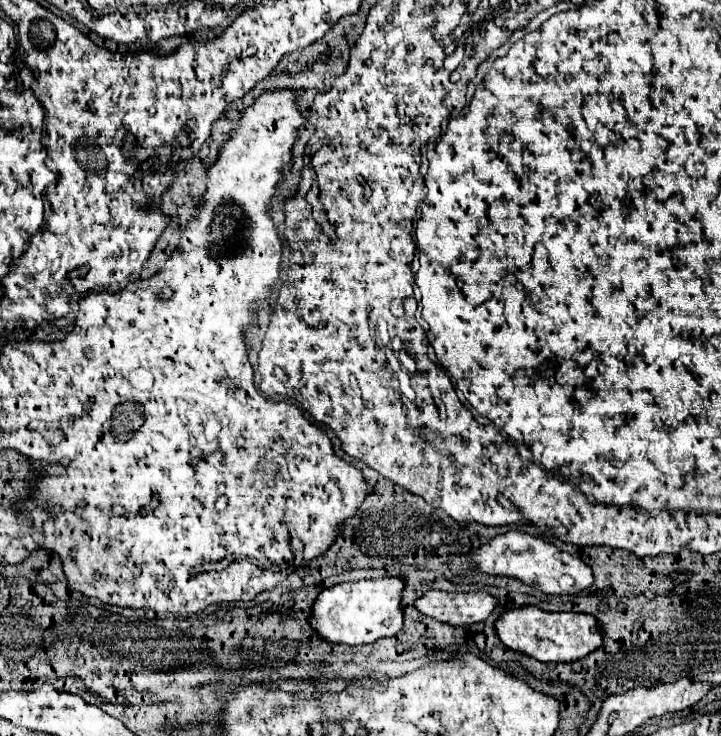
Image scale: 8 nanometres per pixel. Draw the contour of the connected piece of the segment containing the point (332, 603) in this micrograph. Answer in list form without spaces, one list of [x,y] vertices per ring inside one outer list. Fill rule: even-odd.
[[[397,577],[383,579],[363,579],[353,583],[339,583],[329,589],[323,589],[315,603],[311,605],[309,625],[311,629],[329,643],[345,643],[345,645],[361,645],[373,643],[381,637],[393,637],[403,625],[401,611],[401,595],[403,581]]]

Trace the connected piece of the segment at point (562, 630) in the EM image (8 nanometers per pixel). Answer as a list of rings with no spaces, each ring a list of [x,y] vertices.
[[[525,605],[505,611],[495,621],[495,631],[501,643],[513,651],[525,653],[543,663],[567,663],[585,657],[603,641],[603,633],[593,615],[587,613],[547,613],[539,607]]]

